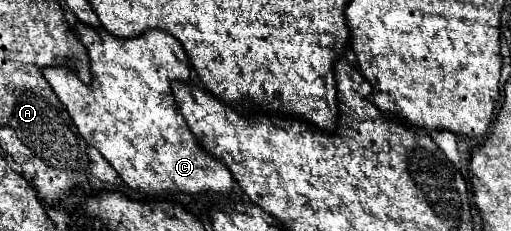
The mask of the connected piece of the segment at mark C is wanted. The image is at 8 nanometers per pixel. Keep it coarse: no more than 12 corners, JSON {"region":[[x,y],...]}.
{"region":[[76,21],[90,85],[42,75],[80,135],[148,195],[230,193],[170,89],[190,79],[162,29]]}

